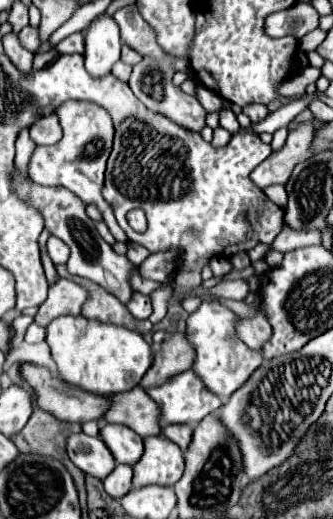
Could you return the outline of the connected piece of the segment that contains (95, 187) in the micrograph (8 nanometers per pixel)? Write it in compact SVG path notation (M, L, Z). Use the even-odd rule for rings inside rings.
M65 101L57 109L59 123L63 127L63 137L59 143L53 147L37 147L29 159L29 177L37 185L47 185L47 187L67 187L73 191L77 197L83 199L83 203L93 203L101 213L103 221L107 223L109 231L117 241L127 241L123 229L119 227L111 205L103 199L101 189L103 189L103 173L105 173L105 163L111 153L111 143L113 143L113 123L107 111L91 101Z

